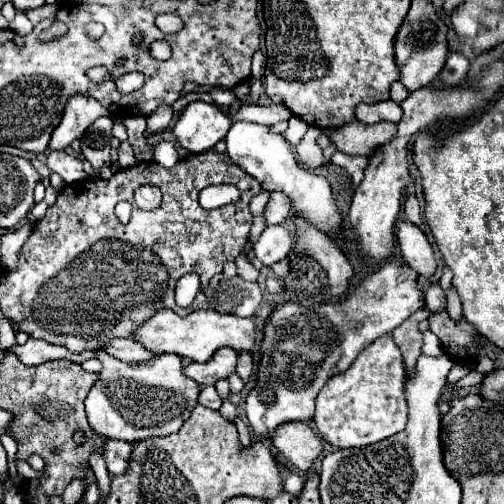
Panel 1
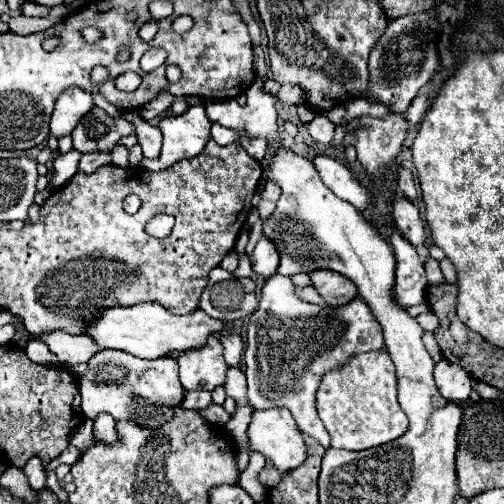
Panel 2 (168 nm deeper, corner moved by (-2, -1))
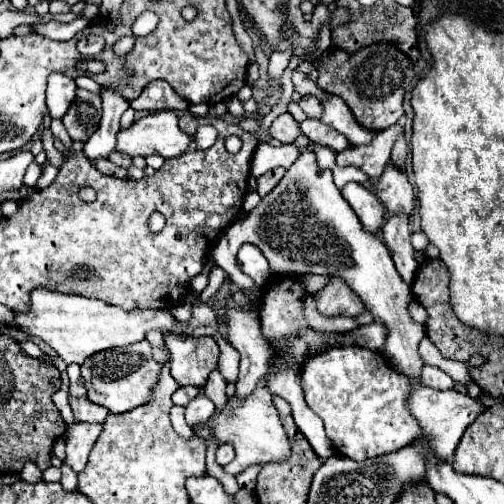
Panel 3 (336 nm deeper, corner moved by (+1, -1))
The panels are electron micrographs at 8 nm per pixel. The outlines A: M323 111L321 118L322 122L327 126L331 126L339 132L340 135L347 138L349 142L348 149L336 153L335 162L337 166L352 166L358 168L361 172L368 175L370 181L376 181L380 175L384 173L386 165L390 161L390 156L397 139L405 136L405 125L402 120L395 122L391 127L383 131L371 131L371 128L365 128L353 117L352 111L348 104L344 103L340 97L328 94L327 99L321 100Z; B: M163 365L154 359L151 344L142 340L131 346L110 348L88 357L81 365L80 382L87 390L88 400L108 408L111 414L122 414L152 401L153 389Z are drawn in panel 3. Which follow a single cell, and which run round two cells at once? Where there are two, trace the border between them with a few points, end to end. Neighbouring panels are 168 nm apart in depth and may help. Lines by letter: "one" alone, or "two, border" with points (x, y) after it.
A: two, border (378, 131), (367, 144), (349, 145)
B: one

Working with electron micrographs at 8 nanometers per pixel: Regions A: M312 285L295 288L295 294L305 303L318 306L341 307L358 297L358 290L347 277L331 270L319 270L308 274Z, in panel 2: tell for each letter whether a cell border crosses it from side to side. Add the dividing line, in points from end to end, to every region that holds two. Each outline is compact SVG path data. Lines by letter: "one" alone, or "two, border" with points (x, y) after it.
A: two, border (311, 285), (319, 294), (327, 304)

